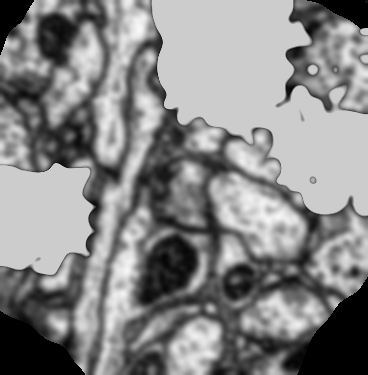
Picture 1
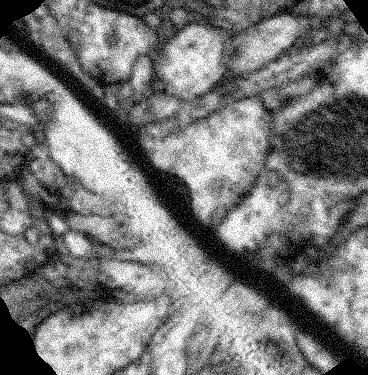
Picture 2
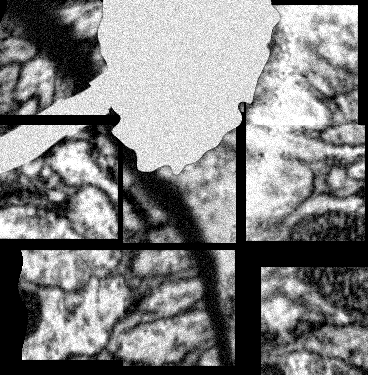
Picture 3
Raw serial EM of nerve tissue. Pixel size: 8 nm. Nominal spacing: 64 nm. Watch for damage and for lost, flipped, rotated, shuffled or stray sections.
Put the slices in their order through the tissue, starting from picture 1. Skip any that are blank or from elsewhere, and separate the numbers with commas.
1, 3, 2

